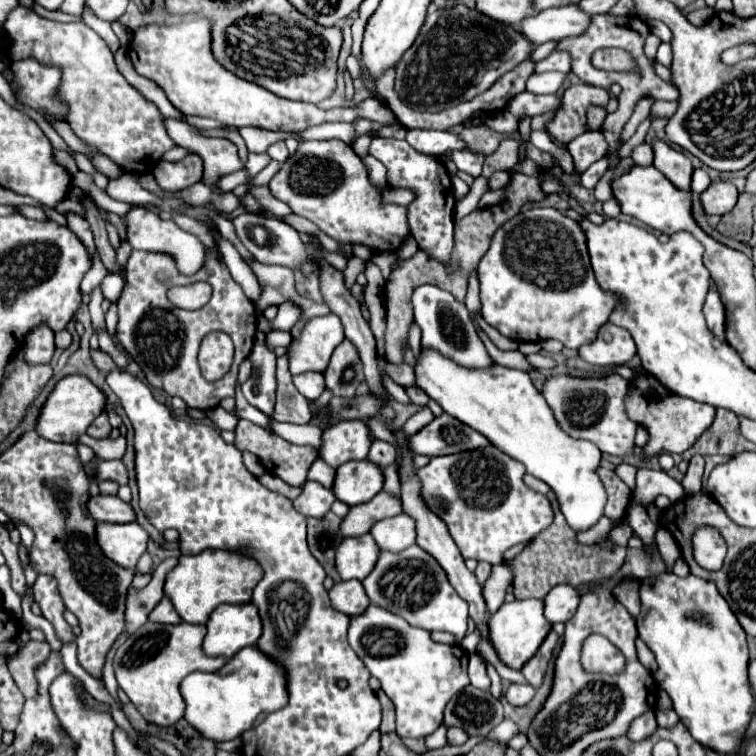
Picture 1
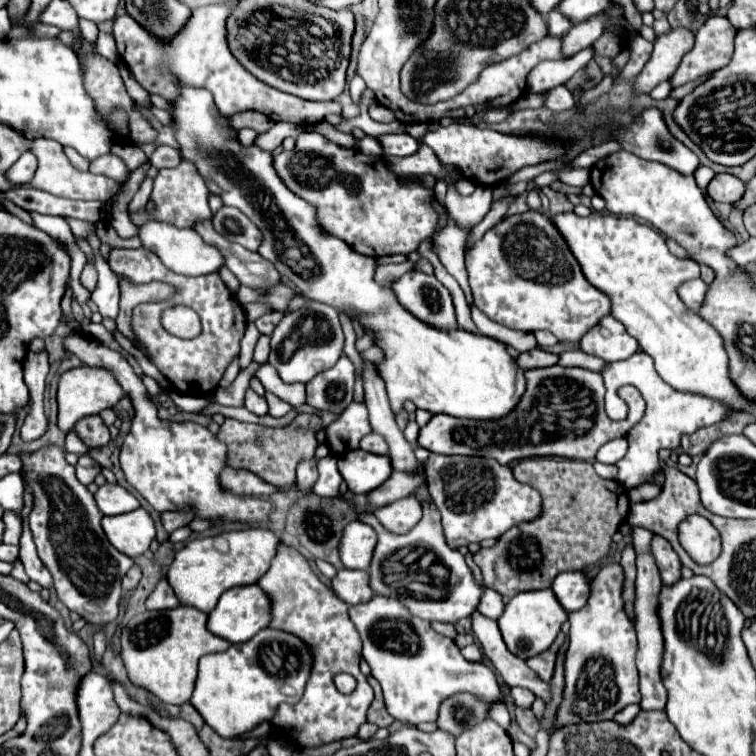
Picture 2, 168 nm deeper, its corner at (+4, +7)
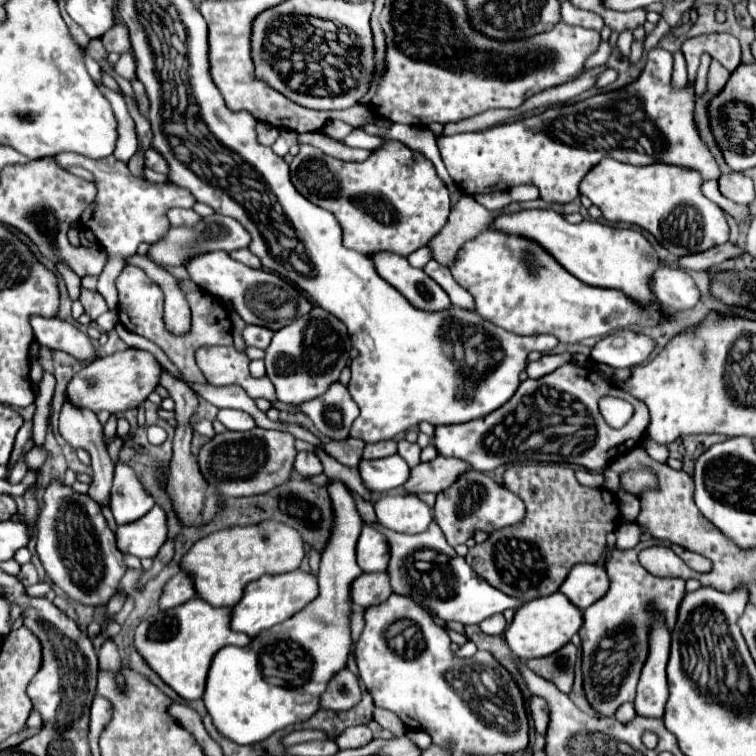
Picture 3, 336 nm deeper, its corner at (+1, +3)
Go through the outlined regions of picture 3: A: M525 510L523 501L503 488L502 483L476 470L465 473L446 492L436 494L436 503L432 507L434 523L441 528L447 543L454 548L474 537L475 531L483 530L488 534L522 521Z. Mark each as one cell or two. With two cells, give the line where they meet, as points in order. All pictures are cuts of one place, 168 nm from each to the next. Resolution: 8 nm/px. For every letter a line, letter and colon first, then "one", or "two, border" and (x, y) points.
A: one

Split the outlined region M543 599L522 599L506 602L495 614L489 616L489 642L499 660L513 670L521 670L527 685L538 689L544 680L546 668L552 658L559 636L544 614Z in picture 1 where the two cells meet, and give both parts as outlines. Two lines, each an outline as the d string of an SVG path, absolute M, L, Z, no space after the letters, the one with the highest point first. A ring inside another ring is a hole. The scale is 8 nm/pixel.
M516 599L510 603L504 601L499 610L489 616L489 642L499 660L511 669L521 670L536 655L551 632L553 624L546 618L544 607L543 599Z
M551 630L544 639L544 643L540 646L540 649L536 652L536 655L521 668L524 678L527 680L527 685L532 685L535 689L538 689L542 684L554 649L559 644L558 640L558 634L554 630Z

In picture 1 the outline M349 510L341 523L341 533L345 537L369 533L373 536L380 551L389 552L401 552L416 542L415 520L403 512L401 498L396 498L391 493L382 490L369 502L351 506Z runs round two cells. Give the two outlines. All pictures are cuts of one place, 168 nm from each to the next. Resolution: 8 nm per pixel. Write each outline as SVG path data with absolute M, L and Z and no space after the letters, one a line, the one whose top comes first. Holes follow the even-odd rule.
M382 490L369 502L351 506L349 510L341 523L341 533L345 537L369 533L372 526L379 520L397 516L401 514L403 508L401 498L396 498L391 493Z
M402 511L397 516L379 520L369 534L380 551L401 552L416 542L417 530L415 520Z

